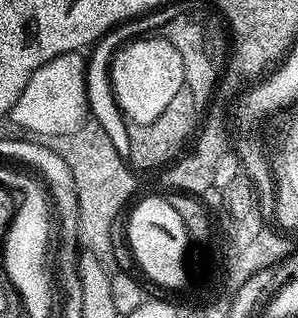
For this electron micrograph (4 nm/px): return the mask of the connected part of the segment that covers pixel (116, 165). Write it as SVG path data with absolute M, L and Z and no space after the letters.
M87 84L81 87L81 100L83 100L83 106L81 106L83 110L79 114L73 114L73 116L79 116L79 122L77 124L73 122L73 128L69 128L69 130L57 130L55 128L55 130L49 130L49 132L43 130L43 134L38 134L36 139L44 144L46 148L50 148L55 154L59 154L59 158L63 158L63 162L67 162L67 170L71 170L71 182L75 182L75 198L77 199L77 209L79 210L79 226L77 228L116 229L119 224L117 215L121 211L123 211L122 213L126 211L127 205L134 199L137 187L132 178L132 170L128 159L115 150L115 145L111 142L110 135L103 130L98 118L92 113L88 100Z

